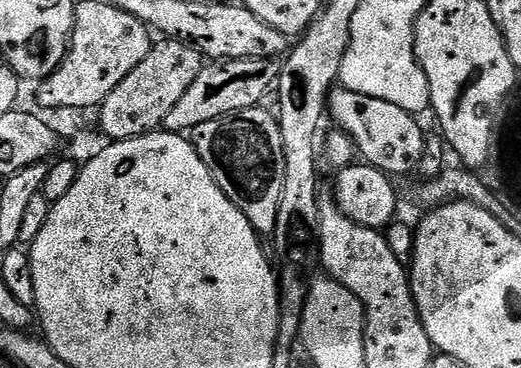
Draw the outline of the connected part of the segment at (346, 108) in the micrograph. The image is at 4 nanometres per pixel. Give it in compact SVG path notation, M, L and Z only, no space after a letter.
M340 87L334 88L329 95L327 106L328 116L333 117L333 121L340 132L346 133L353 140L353 148L358 154L363 156L364 164L374 165L377 169L382 169L384 173L398 175L397 173L412 174L417 168L419 159L423 159L425 150L426 130L421 130L421 125L414 114L403 111L403 107L395 107L395 103L387 103L387 99L371 99L371 95L359 95L350 89Z

